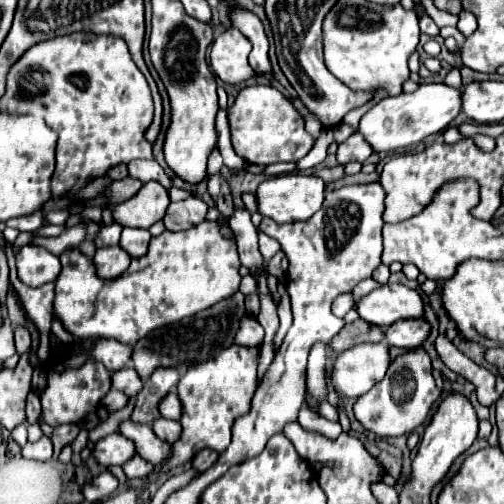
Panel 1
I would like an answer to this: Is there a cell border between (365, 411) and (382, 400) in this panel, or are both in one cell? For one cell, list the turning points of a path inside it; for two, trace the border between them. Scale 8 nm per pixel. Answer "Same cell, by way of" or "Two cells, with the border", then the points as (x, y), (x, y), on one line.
Same cell, by way of (374, 407)

